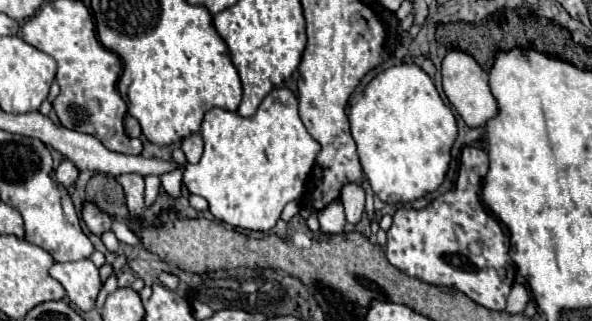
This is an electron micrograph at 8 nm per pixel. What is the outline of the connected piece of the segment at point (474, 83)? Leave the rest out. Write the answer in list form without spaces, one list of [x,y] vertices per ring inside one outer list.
[[[449,49],[441,63],[441,69],[443,69],[443,93],[447,95],[455,111],[465,119],[467,125],[479,127],[485,125],[487,119],[497,115],[497,101],[489,89],[487,71],[483,71],[483,67],[479,67],[479,63],[471,59],[471,55],[459,49]]]

